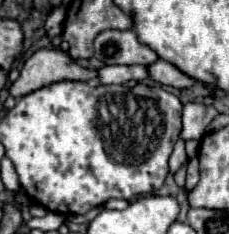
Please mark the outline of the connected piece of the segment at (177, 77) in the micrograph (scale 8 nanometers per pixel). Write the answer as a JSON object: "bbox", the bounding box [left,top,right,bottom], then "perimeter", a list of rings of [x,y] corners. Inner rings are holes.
{"bbox":[147,60,195,88],"perimeter":[[[159,60],[153,62],[151,66],[147,66],[149,72],[149,80],[157,82],[161,86],[173,86],[173,88],[189,88],[195,84],[195,80],[191,80],[189,76],[185,76],[183,72],[179,72],[173,64]]]}

